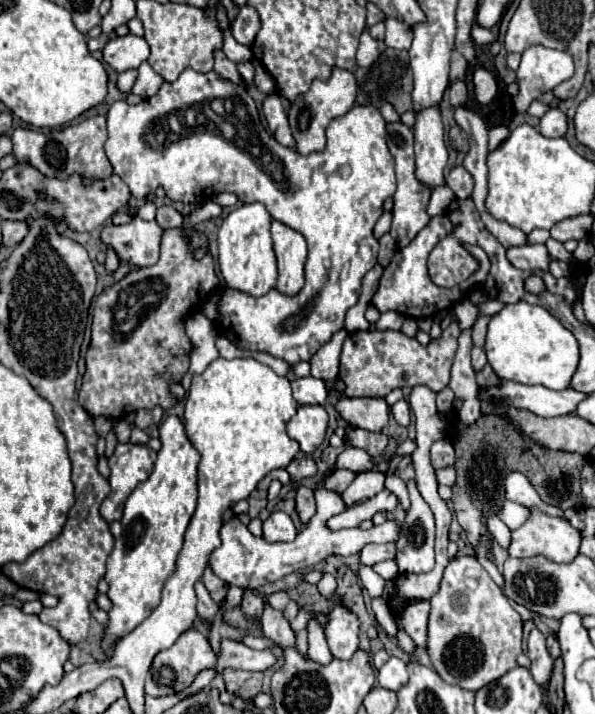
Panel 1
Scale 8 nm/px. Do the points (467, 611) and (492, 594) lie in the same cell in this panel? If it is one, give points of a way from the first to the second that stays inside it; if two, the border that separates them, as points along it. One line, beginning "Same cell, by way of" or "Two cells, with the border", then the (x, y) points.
Same cell, by way of (478, 597)

